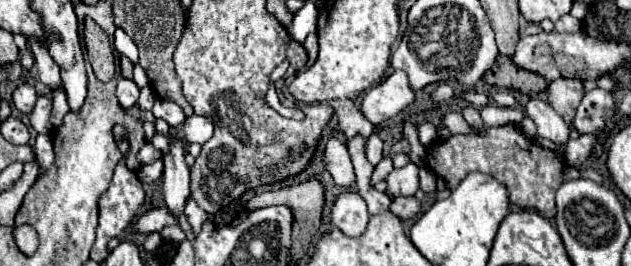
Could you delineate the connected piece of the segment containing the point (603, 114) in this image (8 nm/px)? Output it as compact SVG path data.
M594 87L590 89L574 117L574 127L578 133L598 133L614 115L614 97L610 91Z

